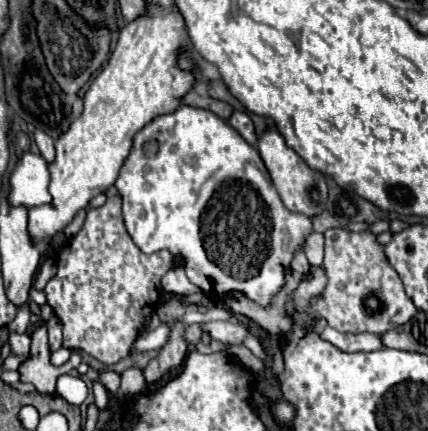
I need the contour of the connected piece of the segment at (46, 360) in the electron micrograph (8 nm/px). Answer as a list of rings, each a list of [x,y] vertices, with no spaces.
[[[44,305],[40,308],[42,324],[32,332],[32,348],[30,360],[20,366],[20,380],[30,382],[36,386],[40,394],[54,394],[58,376],[69,373],[80,365],[80,355],[72,350],[69,360],[61,368],[50,362],[50,348],[48,348],[48,328],[46,322],[54,316],[52,308]]]

